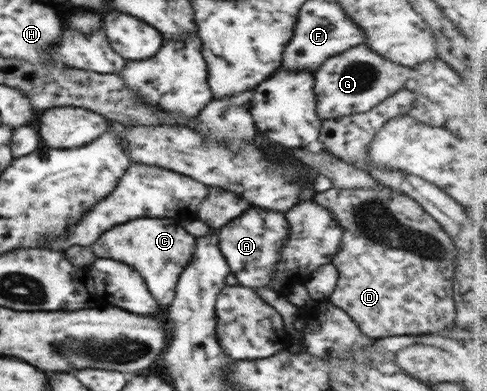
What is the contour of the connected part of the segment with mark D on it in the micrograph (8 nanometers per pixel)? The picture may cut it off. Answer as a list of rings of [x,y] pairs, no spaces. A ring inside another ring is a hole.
[[[386,187],[338,189],[317,192],[312,199],[325,207],[342,228],[340,251],[331,264],[338,270],[338,281],[328,300],[343,309],[365,336],[376,338],[438,334],[455,327],[456,304],[453,279],[458,250],[452,238],[419,203],[400,191]]]

